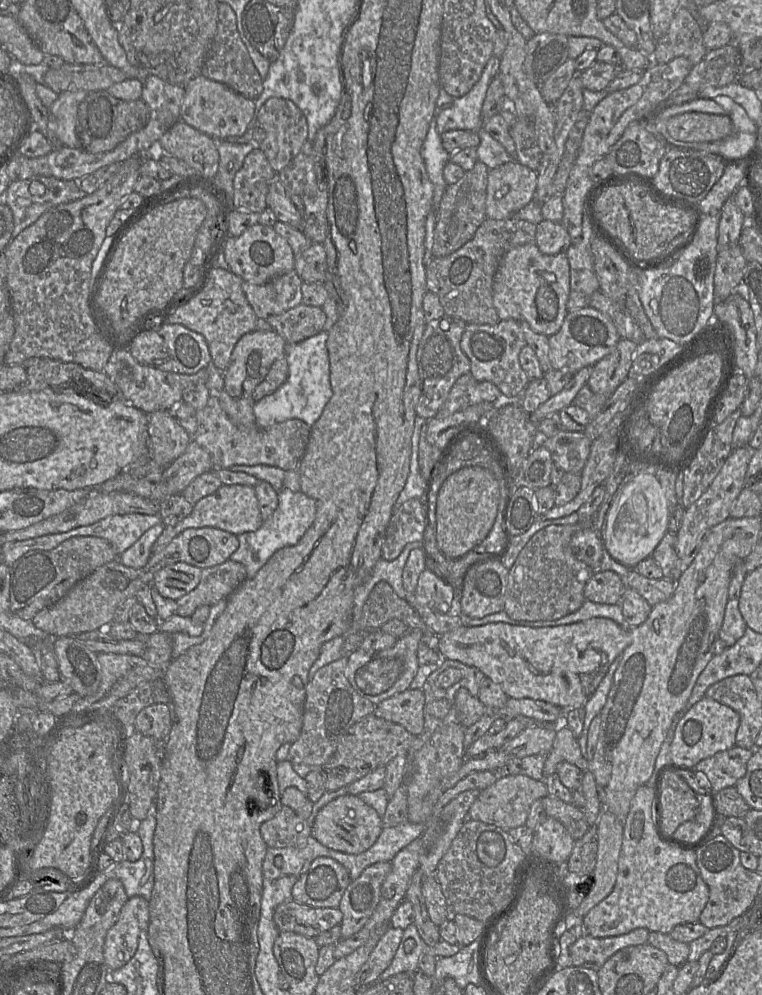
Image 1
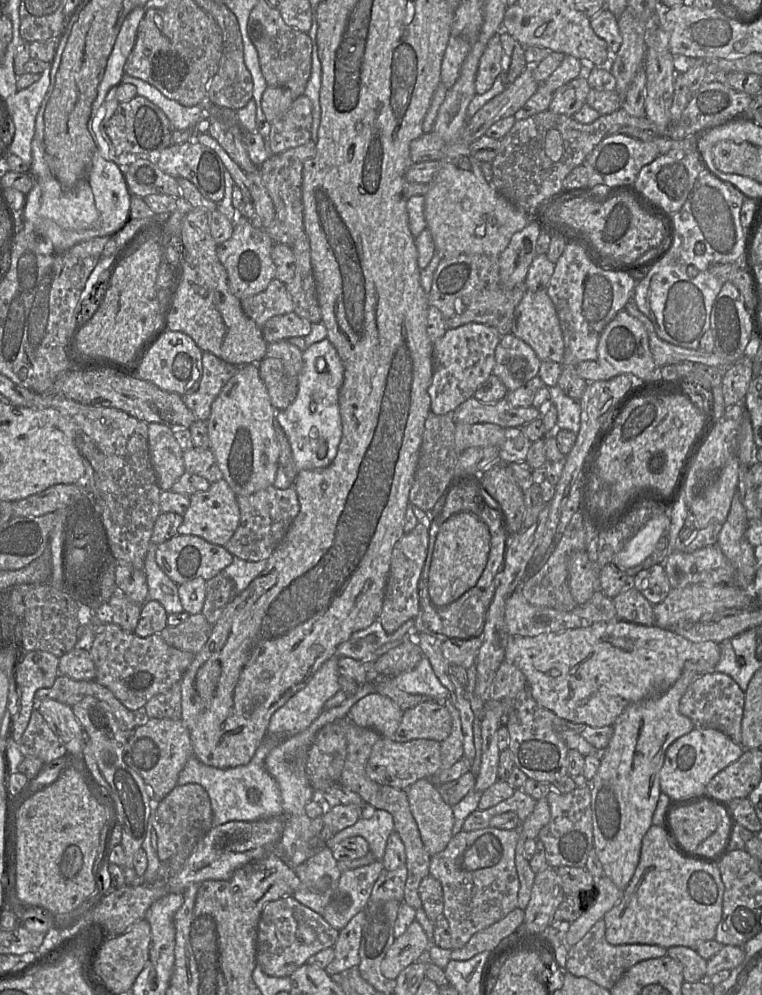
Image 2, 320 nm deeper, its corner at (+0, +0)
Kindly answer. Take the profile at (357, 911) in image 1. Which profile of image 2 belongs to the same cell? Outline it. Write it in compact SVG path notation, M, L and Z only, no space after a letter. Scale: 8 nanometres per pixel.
M365 911L357 913L349 923L339 931L338 938L333 946L334 959L325 968L331 976L351 967L358 967L360 963L359 948L362 927L365 921Z

